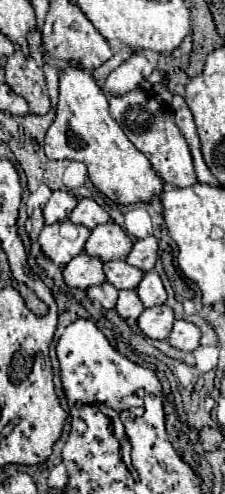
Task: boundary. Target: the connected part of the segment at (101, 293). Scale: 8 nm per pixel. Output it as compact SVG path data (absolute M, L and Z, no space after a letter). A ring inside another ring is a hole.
M103 282L99 286L91 286L87 290L87 298L93 300L93 302L99 302L103 308L115 308L115 302L117 302L117 294L119 290L115 286L111 286L109 282Z

